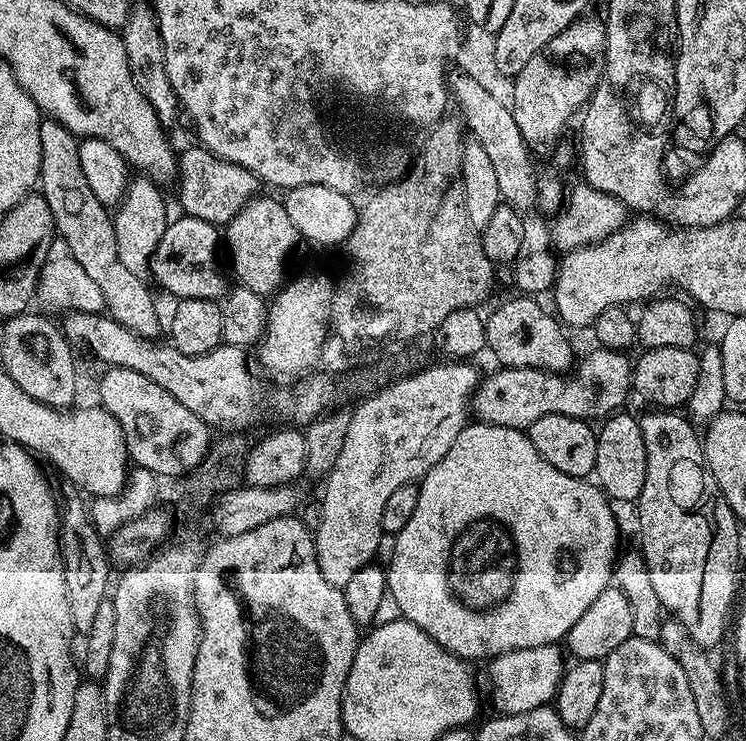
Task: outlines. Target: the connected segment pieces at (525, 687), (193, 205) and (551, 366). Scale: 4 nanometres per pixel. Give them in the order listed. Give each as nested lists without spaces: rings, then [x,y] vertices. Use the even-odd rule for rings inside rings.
[[[555,643],[546,646],[526,646],[522,650],[510,650],[500,656],[491,657],[486,667],[488,688],[492,691],[495,711],[505,716],[513,716],[526,714],[526,710],[551,705],[559,690],[560,680],[565,674],[564,656],[566,657],[565,649],[559,643]]]
[[[195,147],[186,149],[184,153],[181,151],[178,156],[179,211],[185,216],[202,218],[202,222],[227,226],[238,210],[256,199],[262,182],[250,170],[218,158],[208,148]]]
[[[516,294],[513,300],[487,313],[484,325],[487,351],[496,355],[497,365],[506,368],[537,368],[543,372],[567,374],[574,368],[572,344],[567,336],[569,333],[559,319],[549,309],[548,313],[540,302],[527,294]]]

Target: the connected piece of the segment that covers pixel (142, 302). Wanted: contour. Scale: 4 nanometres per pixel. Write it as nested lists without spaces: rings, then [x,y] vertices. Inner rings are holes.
[[[44,118],[40,121],[40,129],[38,130],[38,139],[42,142],[42,162],[40,163],[40,179],[38,181],[38,192],[46,198],[46,206],[50,206],[50,214],[54,214],[54,222],[56,223],[56,236],[59,239],[64,239],[67,255],[74,258],[74,262],[78,262],[78,266],[82,266],[82,270],[86,270],[89,278],[94,278],[94,282],[98,282],[98,286],[102,290],[102,298],[104,299],[104,307],[107,315],[111,316],[113,320],[117,320],[126,330],[130,330],[134,334],[138,334],[143,340],[155,340],[161,334],[160,332],[160,316],[156,313],[156,300],[152,297],[152,292],[148,289],[149,281],[145,277],[134,274],[129,268],[118,259],[118,246],[114,242],[114,226],[112,225],[113,213],[109,211],[105,204],[98,200],[97,195],[90,190],[89,183],[86,182],[85,172],[81,167],[81,159],[78,158],[80,140],[73,132],[66,130],[66,126],[62,126],[62,122],[53,120],[51,118]]]

